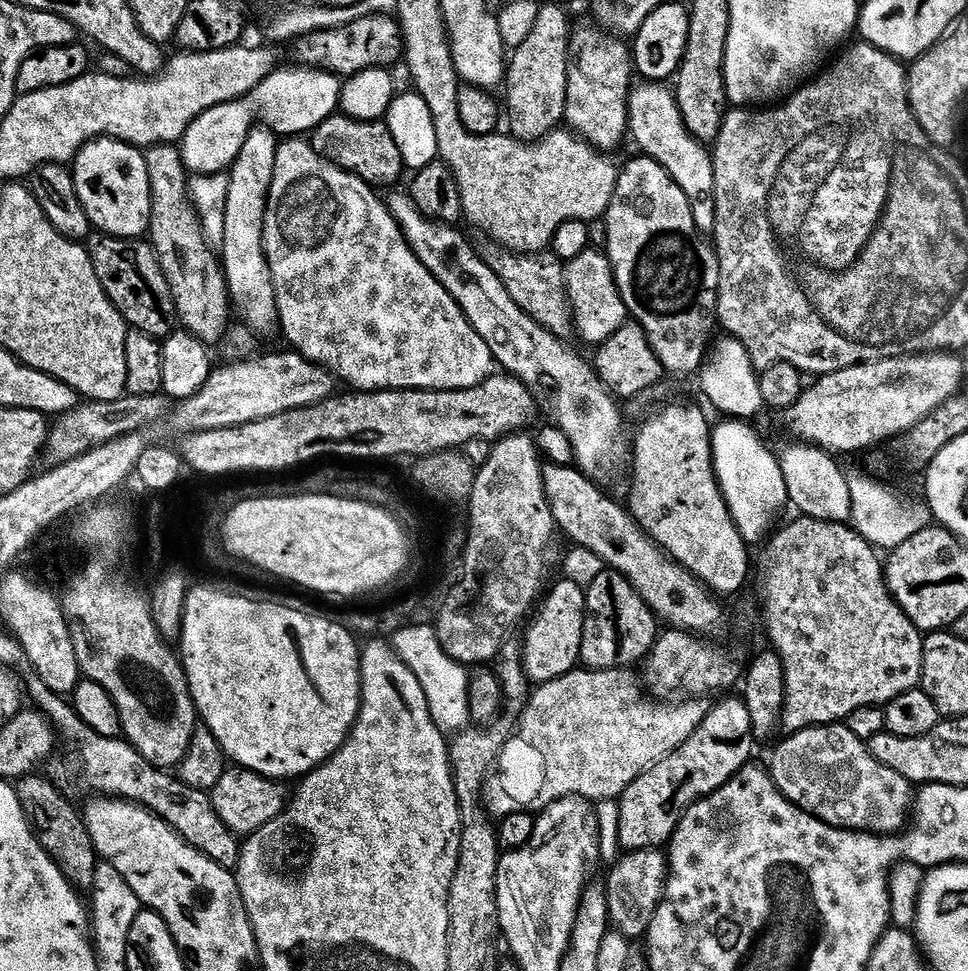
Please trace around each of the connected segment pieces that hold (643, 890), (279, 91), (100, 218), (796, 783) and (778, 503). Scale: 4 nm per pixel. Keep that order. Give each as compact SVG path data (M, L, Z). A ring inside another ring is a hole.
M643 848L640 852L628 852L627 854L621 855L620 859L616 861L614 867L609 872L612 873L608 876L606 891L610 901L611 923L626 937L647 937L648 928L652 924L653 918L656 917L656 911L661 900L664 899L664 888L668 885L667 855L663 851L655 848Z
M284 66L277 67L275 72L270 73L269 76L256 87L254 93L254 99L256 99L256 104L260 107L260 112L264 115L263 123L267 127L271 128L273 132L279 134L284 138L296 138L301 134L308 134L304 132L315 133L322 122L326 122L326 118L337 115L338 109L340 108L340 89L342 87L341 77L337 76L335 72L329 72L323 68L314 68L311 66L295 66L296 68L284 68Z
M110 136L91 140L76 156L72 177L89 221L95 227L97 224L101 233L134 240L151 229L152 175L146 166L146 155L139 147Z
M843 723L830 724L818 728L807 728L801 732L791 733L791 735L784 739L788 740L782 741L777 746L776 757L773 758L772 764L770 763L772 781L782 790L785 798L790 802L794 802L803 812L809 812L811 816L816 816L822 822L832 824L836 828L851 828L854 832L870 832L873 834L896 834L909 823L910 809L914 804L913 785L909 784L906 778L902 778L902 774L894 774L894 770L890 770L890 766L882 766L882 762L878 762L878 758L874 758L874 754L868 749L867 743L859 740Z
M724 418L720 425L712 428L712 463L716 466L716 479L720 481L720 493L728 504L730 514L749 545L759 545L769 539L773 531L772 523L780 516L780 511L789 507L788 486L782 474L782 466L777 453L771 452L762 441L756 437L751 423L739 418Z

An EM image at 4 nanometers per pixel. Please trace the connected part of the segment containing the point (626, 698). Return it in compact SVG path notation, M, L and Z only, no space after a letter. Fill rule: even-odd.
M615 668L609 672L597 672L595 670L577 670L575 672L567 672L562 678L551 680L549 684L541 684L535 689L531 695L532 700L528 709L524 712L524 717L519 721L518 728L544 728L544 732L548 732L548 768L544 768L544 776L548 776L548 780L544 780L544 784L548 784L548 788L544 788L544 792L548 792L548 800L551 804L555 800L566 800L576 797L589 802L599 802L602 800L616 800L624 795L627 788L634 783L642 774L649 772L655 764L662 762L667 756L680 748L687 740L696 732L696 727L704 721L704 717L708 715L709 705L704 705L705 701L700 698L692 698L687 702L657 702L655 699L647 698L640 693L640 684L636 681L635 671L621 670Z

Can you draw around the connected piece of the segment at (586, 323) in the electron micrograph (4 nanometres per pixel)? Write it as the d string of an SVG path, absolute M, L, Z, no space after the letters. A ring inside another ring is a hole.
M589 250L578 258L567 261L564 269L564 287L574 313L574 328L588 344L599 346L613 336L629 319L628 307L620 297L612 263L603 251Z

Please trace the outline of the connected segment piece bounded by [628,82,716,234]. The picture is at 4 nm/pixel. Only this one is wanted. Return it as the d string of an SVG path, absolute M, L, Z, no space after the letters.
M640 82L631 89L628 98L628 126L630 136L631 139L636 139L636 144L640 147L637 149L643 155L649 156L651 160L657 160L662 167L668 169L668 173L672 175L674 182L678 182L682 194L686 194L686 198L692 201L692 213L696 219L696 225L700 228L701 232L708 234L716 226L716 202L713 199L716 183L714 182L712 152L709 149L704 149L707 147L690 134L690 130L684 125L684 119L680 113L680 107L678 106L675 95L669 89L667 92L664 88L667 87L660 82Z

